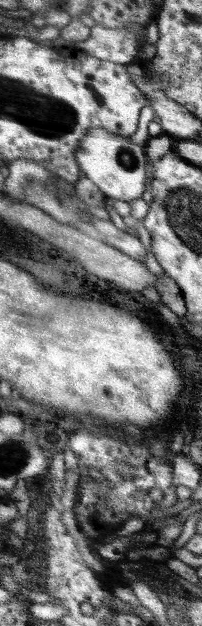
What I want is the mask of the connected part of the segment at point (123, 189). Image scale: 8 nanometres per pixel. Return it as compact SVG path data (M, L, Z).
M90 129L78 147L76 158L78 166L105 194L107 198L132 202L142 198L146 191L145 146L134 144L130 138L110 133L106 129Z

